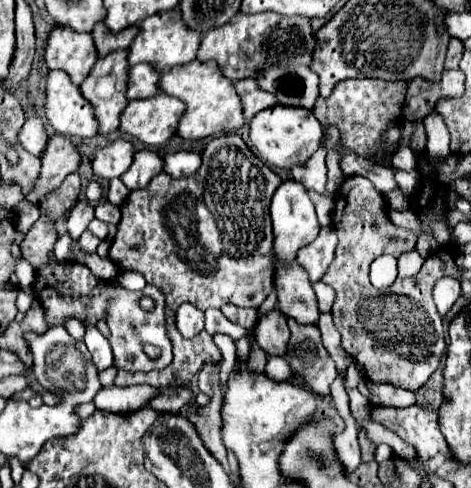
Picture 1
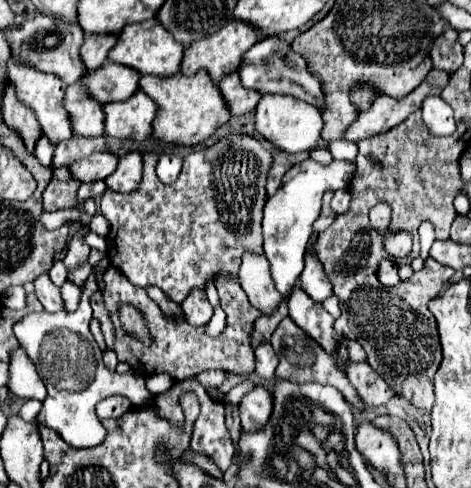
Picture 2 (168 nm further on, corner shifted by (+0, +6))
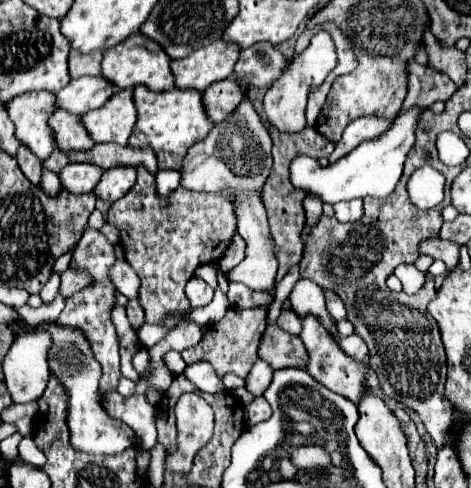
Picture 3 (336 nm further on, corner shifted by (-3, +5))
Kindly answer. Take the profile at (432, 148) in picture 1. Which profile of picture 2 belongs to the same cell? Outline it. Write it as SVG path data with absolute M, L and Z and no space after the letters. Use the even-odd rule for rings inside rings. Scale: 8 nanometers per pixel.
M429 96L423 106L423 122L429 128L433 136L445 136L455 130L455 118L453 110L439 98L439 96Z

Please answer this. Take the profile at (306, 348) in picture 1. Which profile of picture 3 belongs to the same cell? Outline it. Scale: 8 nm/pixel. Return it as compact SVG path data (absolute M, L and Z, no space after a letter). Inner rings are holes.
M278 325L266 327L260 339L258 357L264 359L272 369L284 369L284 367L306 369L308 363L308 353L304 349L302 339L286 333Z

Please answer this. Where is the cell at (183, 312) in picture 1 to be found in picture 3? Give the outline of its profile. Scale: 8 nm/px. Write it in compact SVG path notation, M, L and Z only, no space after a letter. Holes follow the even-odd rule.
M192 277L186 285L186 297L190 299L192 307L204 307L212 301L214 289L206 285L206 281L202 281L200 277Z

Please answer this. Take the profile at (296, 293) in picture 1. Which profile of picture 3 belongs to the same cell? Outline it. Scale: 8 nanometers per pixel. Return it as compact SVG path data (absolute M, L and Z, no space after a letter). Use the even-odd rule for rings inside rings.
M306 317L304 323L302 323L302 333L300 333L300 339L304 341L304 347L308 351L308 373L318 381L322 383L324 387L328 387L330 391L342 395L342 397L348 397L352 403L358 403L360 397L362 397L362 391L364 391L364 385L366 385L366 367L358 361L354 361L350 355L346 355L338 341L332 339L324 327L316 321L316 317Z

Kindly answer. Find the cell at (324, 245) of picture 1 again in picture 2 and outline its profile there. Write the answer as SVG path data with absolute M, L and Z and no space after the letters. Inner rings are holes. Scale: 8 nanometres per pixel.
M315 246L305 252L305 268L303 268L303 272L300 274L299 286L301 286L315 302L321 302L321 300L325 300L327 296L333 294L331 284L329 284L329 278L325 276L325 270L321 268L321 262L317 260Z

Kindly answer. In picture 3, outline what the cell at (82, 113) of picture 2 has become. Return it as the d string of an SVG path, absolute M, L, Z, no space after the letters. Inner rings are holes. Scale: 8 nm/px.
M56 109L48 119L48 127L52 129L52 137L54 137L56 147L64 153L88 151L94 147L92 139L88 137L88 131L80 123L78 115L66 113L64 109Z

